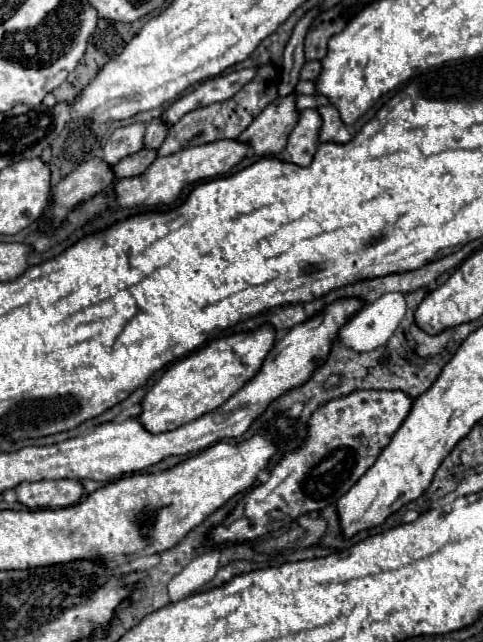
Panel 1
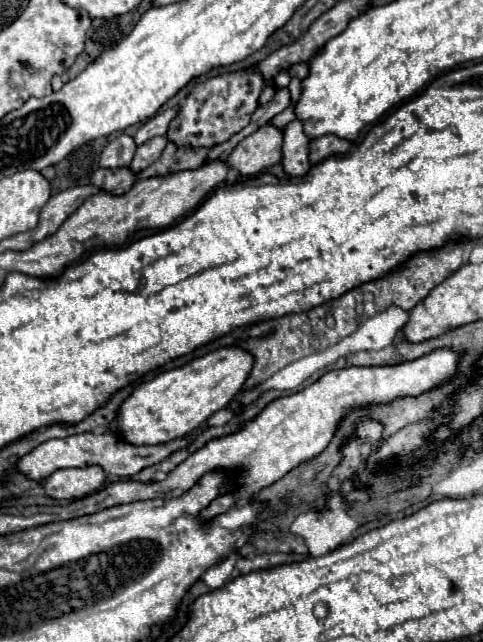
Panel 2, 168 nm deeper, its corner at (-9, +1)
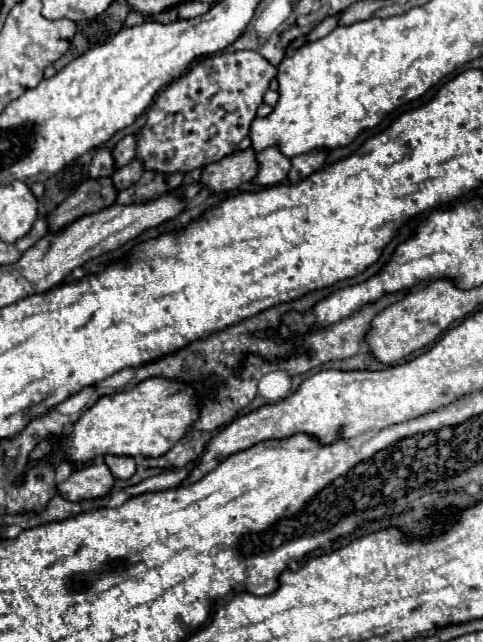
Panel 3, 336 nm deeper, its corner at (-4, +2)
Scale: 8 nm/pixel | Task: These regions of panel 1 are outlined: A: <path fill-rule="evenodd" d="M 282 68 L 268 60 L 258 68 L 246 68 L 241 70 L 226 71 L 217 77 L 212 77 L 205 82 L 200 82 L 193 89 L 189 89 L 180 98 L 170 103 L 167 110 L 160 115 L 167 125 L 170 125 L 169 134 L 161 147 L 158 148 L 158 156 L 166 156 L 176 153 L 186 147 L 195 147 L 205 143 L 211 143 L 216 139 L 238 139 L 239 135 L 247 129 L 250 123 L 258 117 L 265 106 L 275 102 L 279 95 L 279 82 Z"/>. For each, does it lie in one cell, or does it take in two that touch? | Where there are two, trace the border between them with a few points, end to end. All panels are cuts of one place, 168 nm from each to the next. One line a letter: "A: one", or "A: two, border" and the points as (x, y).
A: two, border (256, 68), (254, 76), (229, 98), (189, 110), (170, 126)

